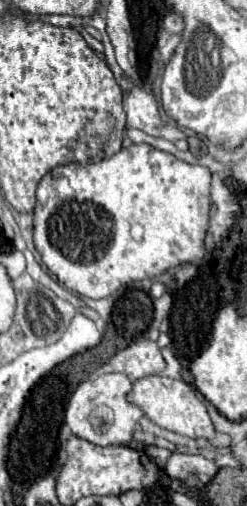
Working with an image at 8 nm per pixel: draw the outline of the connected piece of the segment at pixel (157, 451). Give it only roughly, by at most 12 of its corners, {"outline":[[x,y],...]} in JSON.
{"outline":[[147,448],[145,454],[163,468],[171,452],[165,448]]}

